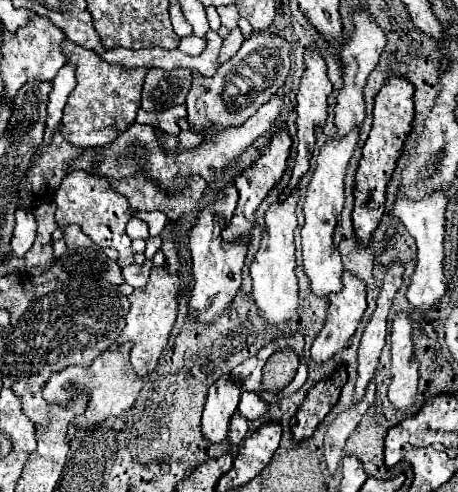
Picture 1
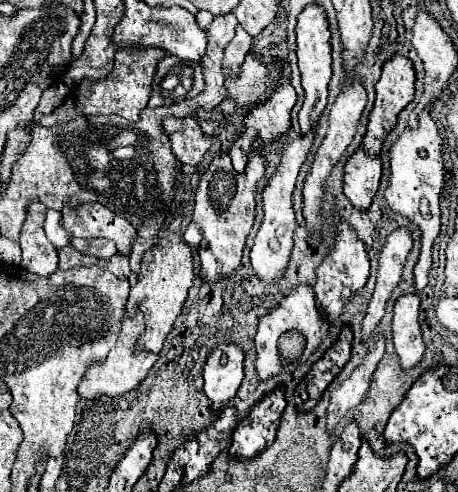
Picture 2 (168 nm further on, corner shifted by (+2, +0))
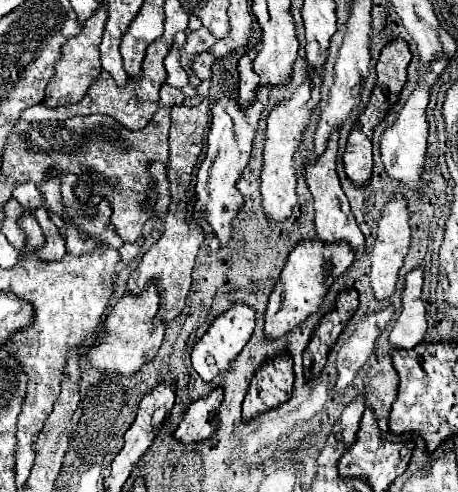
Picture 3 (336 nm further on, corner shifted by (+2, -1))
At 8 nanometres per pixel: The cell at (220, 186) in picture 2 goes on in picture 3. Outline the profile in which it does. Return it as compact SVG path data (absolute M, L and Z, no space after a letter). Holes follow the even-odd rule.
M258 88L254 102L246 110L240 110L238 100L234 96L224 96L220 100L216 100L214 108L212 108L212 130L208 134L208 150L206 150L206 158L204 158L204 162L198 170L198 176L196 176L194 218L202 218L202 216L206 218L214 238L220 240L220 246L226 246L232 240L232 220L236 218L238 210L244 206L244 198L238 192L236 182L240 180L244 168L248 166L248 160L250 160L250 154L252 154L252 144L254 144L254 134L256 134L256 128L258 128L258 122L260 122L260 116L262 116L266 104L268 104L268 88Z

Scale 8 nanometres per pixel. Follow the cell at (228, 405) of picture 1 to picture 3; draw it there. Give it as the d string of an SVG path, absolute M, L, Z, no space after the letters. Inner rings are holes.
M234 304L230 310L220 314L192 350L192 366L200 374L200 378L204 382L212 382L218 374L228 370L232 360L236 360L236 356L242 352L244 344L250 340L252 330L254 330L254 310L250 306Z

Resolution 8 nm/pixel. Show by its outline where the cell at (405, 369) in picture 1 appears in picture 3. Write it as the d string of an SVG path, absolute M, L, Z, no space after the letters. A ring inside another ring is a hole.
M416 268L406 274L402 292L402 314L398 316L390 332L390 344L394 350L410 350L424 340L426 310L420 300L420 292L422 292L422 270Z

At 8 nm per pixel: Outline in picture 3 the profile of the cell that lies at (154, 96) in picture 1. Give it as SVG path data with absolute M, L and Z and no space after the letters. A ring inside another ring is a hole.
M178 32L174 36L174 46L172 46L172 50L168 52L168 56L164 60L164 66L166 66L166 72L168 72L164 84L174 86L178 90L188 86L188 70L180 64L180 50L182 50L184 42L186 42L186 32Z

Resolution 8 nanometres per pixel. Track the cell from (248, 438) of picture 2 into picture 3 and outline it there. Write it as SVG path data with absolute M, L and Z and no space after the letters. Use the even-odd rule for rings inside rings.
M278 356L262 364L250 382L248 394L242 404L242 420L248 422L280 404L288 402L292 396L294 370L290 356Z

